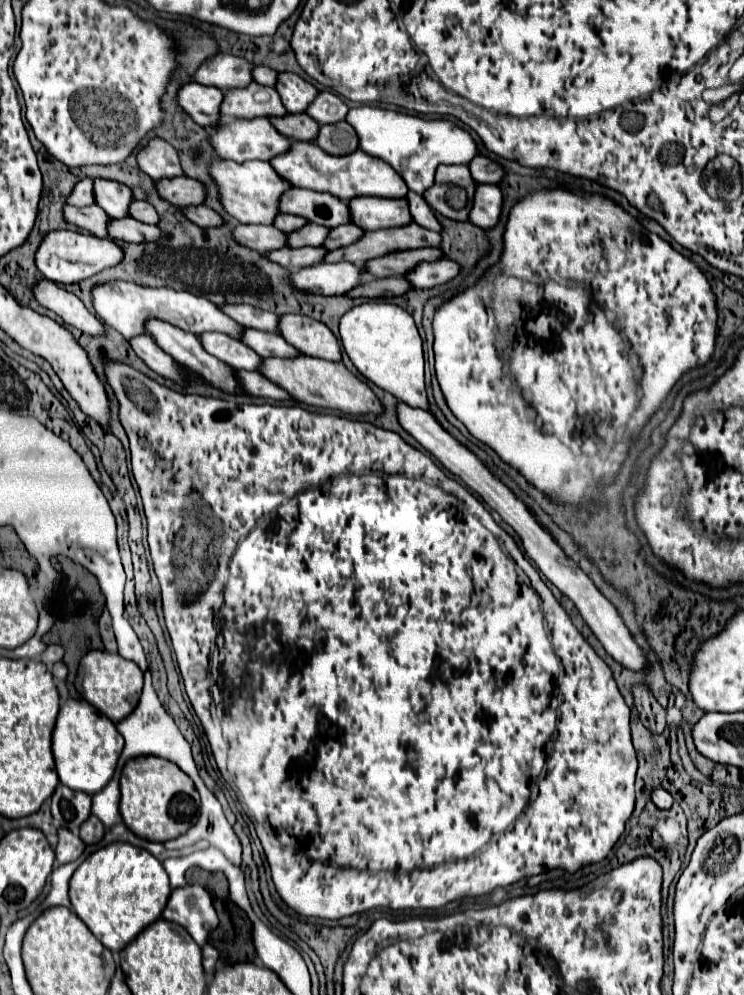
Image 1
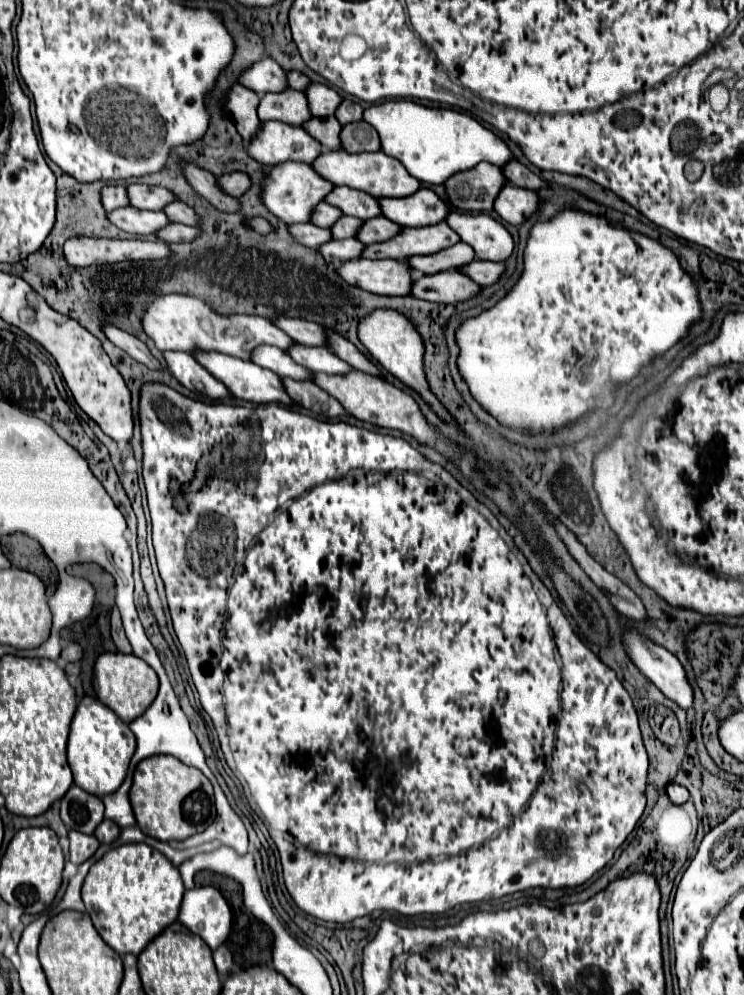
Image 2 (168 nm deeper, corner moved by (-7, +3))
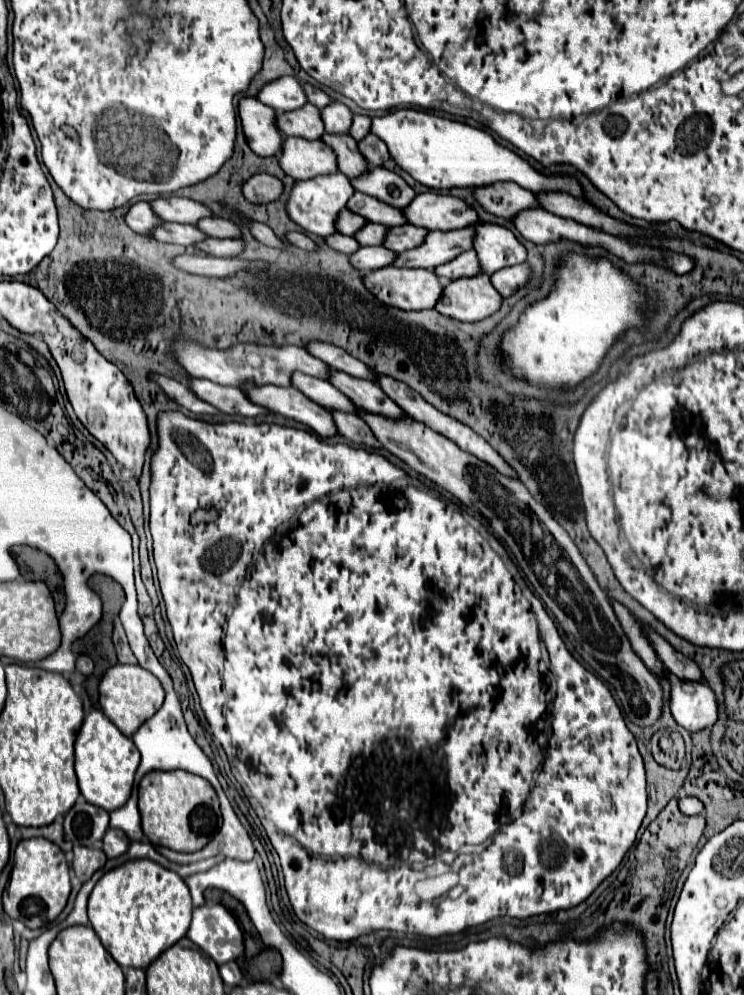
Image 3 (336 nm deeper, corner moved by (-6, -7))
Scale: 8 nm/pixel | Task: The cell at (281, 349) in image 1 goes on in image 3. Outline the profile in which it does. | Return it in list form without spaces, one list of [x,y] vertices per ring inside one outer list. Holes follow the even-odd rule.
[[[330,369],[328,383],[338,387],[350,401],[358,403],[358,407],[362,407],[366,411],[380,413],[380,415],[390,417],[390,419],[398,419],[398,417],[406,415],[390,397],[384,395],[384,391],[378,385],[374,385],[366,379],[358,379],[358,377],[352,377],[348,373]]]

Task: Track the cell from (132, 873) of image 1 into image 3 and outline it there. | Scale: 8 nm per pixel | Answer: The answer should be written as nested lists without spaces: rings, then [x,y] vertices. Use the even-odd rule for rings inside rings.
[[[132,859],[104,873],[88,899],[90,927],[120,967],[146,969],[162,951],[182,939],[190,927],[192,899],[186,883],[156,861]]]

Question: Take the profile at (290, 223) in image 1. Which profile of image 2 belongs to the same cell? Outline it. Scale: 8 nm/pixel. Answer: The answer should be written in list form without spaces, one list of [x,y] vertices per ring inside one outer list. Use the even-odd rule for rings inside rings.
[[[321,201],[319,209],[315,209],[315,217],[311,219],[311,223],[315,223],[317,227],[331,227],[339,217],[343,217],[341,209],[337,209],[335,205],[329,205],[327,201]]]

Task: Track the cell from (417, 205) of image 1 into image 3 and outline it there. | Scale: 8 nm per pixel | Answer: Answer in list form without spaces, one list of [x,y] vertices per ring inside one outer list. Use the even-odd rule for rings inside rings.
[[[474,223],[474,251],[478,255],[482,273],[492,275],[498,269],[524,263],[526,249],[514,233],[500,225]]]

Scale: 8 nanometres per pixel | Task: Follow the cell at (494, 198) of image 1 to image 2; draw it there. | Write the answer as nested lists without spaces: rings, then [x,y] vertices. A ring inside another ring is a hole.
[[[509,183],[501,189],[499,197],[495,199],[495,211],[501,215],[503,221],[513,225],[525,223],[525,219],[537,213],[539,207],[541,207],[541,199],[537,191],[521,189]]]

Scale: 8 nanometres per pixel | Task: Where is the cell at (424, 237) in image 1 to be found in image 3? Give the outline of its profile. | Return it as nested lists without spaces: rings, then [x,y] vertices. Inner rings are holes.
[[[464,227],[458,231],[430,231],[420,247],[398,253],[394,259],[394,267],[422,267],[434,269],[442,263],[456,259],[462,251],[472,247],[472,227]]]

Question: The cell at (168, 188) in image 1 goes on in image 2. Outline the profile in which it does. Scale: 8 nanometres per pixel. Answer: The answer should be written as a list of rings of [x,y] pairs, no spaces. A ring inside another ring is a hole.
[[[241,171],[223,175],[223,177],[219,177],[217,181],[219,181],[219,185],[223,185],[223,191],[225,191],[225,193],[231,193],[233,197],[241,197],[241,195],[251,187],[249,175],[247,175],[247,173],[241,173]]]

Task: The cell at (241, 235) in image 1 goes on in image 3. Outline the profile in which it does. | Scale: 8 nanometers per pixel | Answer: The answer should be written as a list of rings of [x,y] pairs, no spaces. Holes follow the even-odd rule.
[[[334,233],[332,237],[328,235],[328,237],[324,239],[324,243],[326,243],[328,247],[332,247],[334,251],[344,253],[344,255],[350,255],[350,253],[354,253],[354,251],[358,249],[356,239],[352,239],[352,237],[344,237],[344,235],[340,235],[340,233]]]

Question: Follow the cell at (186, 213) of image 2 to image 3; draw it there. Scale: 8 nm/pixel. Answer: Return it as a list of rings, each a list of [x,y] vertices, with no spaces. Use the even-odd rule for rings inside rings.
[[[210,217],[210,219],[202,219],[202,223],[196,223],[196,227],[200,231],[206,231],[208,237],[238,237],[240,235],[240,225],[230,221],[230,219],[218,219],[218,217]]]

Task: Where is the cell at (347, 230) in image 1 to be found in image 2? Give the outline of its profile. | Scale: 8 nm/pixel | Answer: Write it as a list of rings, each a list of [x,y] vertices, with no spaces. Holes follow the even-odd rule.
[[[379,215],[379,217],[371,219],[371,221],[365,221],[365,225],[363,225],[363,229],[359,231],[357,237],[359,237],[359,241],[363,241],[365,245],[371,245],[371,243],[387,241],[387,239],[399,235],[401,229],[403,229],[401,225],[397,225],[397,223],[393,223],[391,219]]]

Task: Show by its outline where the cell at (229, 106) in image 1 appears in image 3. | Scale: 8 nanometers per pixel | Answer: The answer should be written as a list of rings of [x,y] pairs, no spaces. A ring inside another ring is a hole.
[[[306,103],[306,107],[300,107],[296,111],[286,111],[276,115],[276,127],[278,131],[288,137],[306,137],[306,139],[320,139],[324,135],[324,123],[320,119],[320,109]]]

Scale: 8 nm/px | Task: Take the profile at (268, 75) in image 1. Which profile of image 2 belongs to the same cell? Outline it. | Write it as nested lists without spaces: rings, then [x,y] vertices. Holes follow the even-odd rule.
[[[289,71],[289,87],[291,87],[291,89],[303,91],[303,89],[307,89],[309,85],[311,85],[311,79],[309,79],[307,75],[303,75],[303,73],[299,73],[299,71]]]

